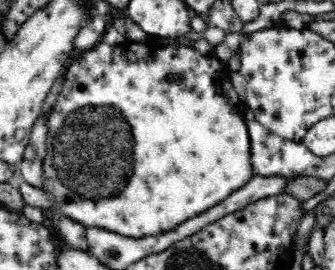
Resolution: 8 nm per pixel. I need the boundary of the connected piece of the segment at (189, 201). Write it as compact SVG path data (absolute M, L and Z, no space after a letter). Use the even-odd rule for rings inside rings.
M125 40L123 43L109 45L106 42L97 43L85 51L75 53L73 63L62 74L63 85L57 95L52 110L48 113L47 139L45 140L46 161L43 161L44 191L54 200L56 207L66 217L83 224L85 227L97 226L103 230L127 238L141 239L145 236L163 235L175 231L185 221L207 213L209 209L221 201L225 201L233 191L245 187L253 179L252 141L246 125L245 109L247 105L241 101L229 74L228 63L222 63L215 54L201 55L192 47L162 46L154 43L132 43ZM167 72L180 73L180 82L167 82ZM109 177L125 177L123 193L109 193Z

